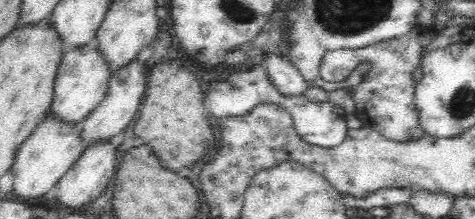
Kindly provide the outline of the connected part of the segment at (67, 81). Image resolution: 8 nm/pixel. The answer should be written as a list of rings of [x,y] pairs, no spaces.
[[[96,39],[84,48],[74,49],[62,54],[56,79],[49,115],[68,125],[80,125],[90,113],[100,105],[106,95],[110,82],[110,70],[97,52]]]

